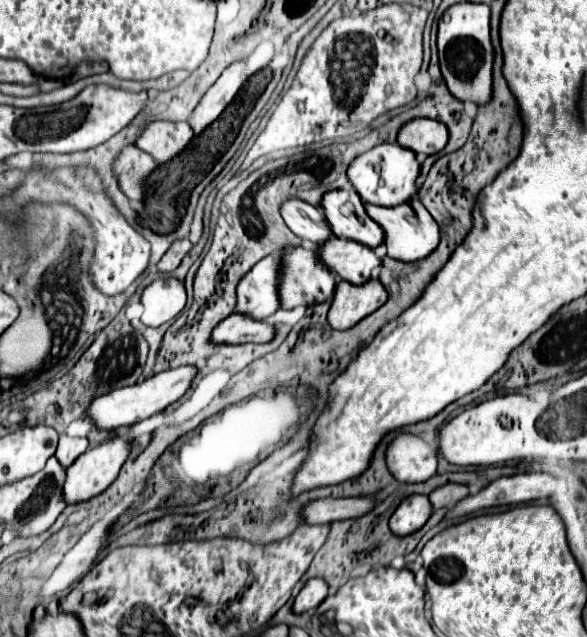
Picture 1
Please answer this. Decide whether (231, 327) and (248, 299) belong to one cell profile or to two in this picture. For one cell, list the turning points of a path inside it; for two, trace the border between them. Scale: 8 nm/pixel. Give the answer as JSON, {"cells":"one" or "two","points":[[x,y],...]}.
{"cells":"two","points":[[235,312],[249,314],[252,315],[252,318],[264,321]]}

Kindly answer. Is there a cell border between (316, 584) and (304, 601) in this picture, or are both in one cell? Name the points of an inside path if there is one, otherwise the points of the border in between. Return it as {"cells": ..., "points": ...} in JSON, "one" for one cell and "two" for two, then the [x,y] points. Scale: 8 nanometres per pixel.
{"cells":"one","points":[[306,598]]}

